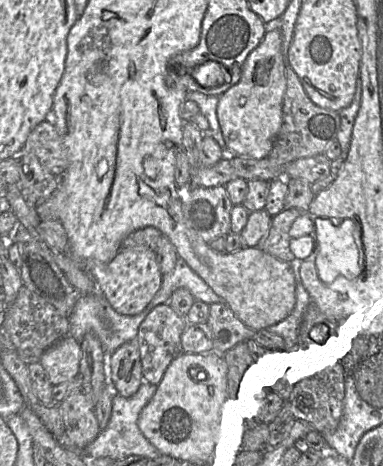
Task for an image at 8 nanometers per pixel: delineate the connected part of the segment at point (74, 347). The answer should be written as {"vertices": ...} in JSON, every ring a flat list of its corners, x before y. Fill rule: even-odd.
{"vertices":[[66,336,44,352,40,363,54,387,80,376,81,358,81,342]]}

